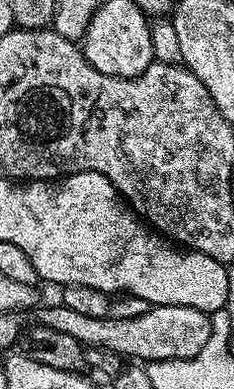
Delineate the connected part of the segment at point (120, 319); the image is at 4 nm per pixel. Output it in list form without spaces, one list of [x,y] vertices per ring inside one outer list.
[[[161,304],[141,310],[137,316],[113,316],[89,318],[77,314],[63,306],[48,308],[41,316],[39,323],[48,324],[54,330],[70,334],[82,346],[88,348],[105,348],[117,352],[121,358],[131,358],[136,362],[153,360],[193,360],[210,342],[212,318],[209,313],[194,310],[190,306],[162,306]]]

